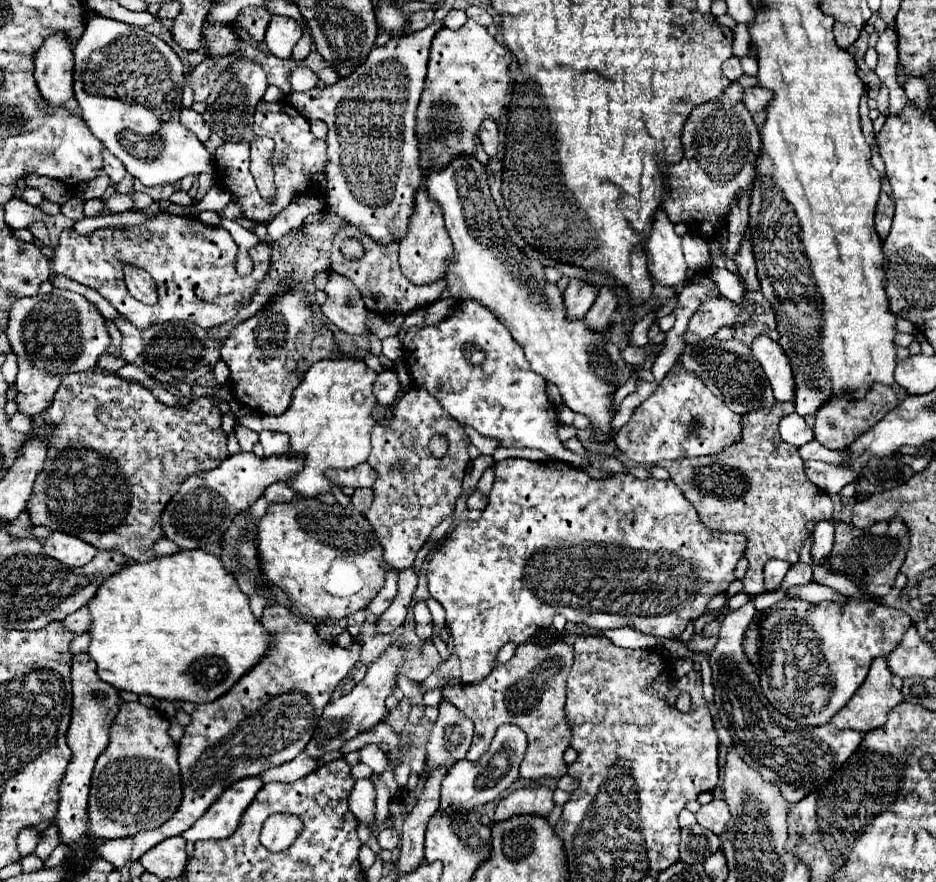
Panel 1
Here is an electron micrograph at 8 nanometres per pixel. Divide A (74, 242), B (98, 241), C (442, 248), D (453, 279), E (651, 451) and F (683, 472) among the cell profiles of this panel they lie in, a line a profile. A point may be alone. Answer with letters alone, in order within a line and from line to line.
A B
C
D
E
F

